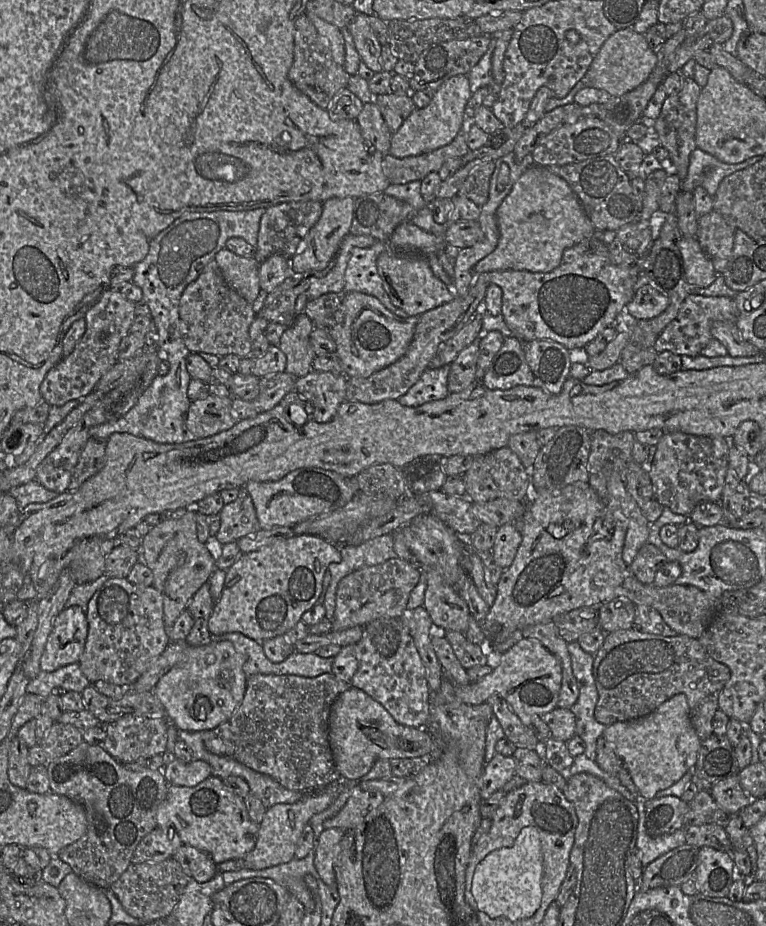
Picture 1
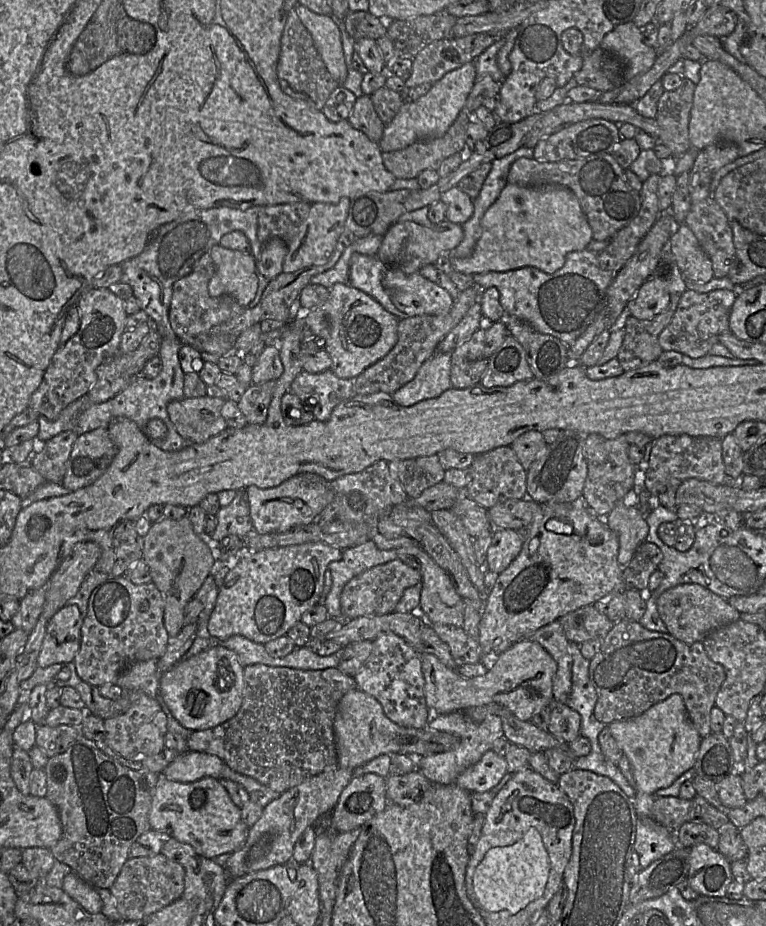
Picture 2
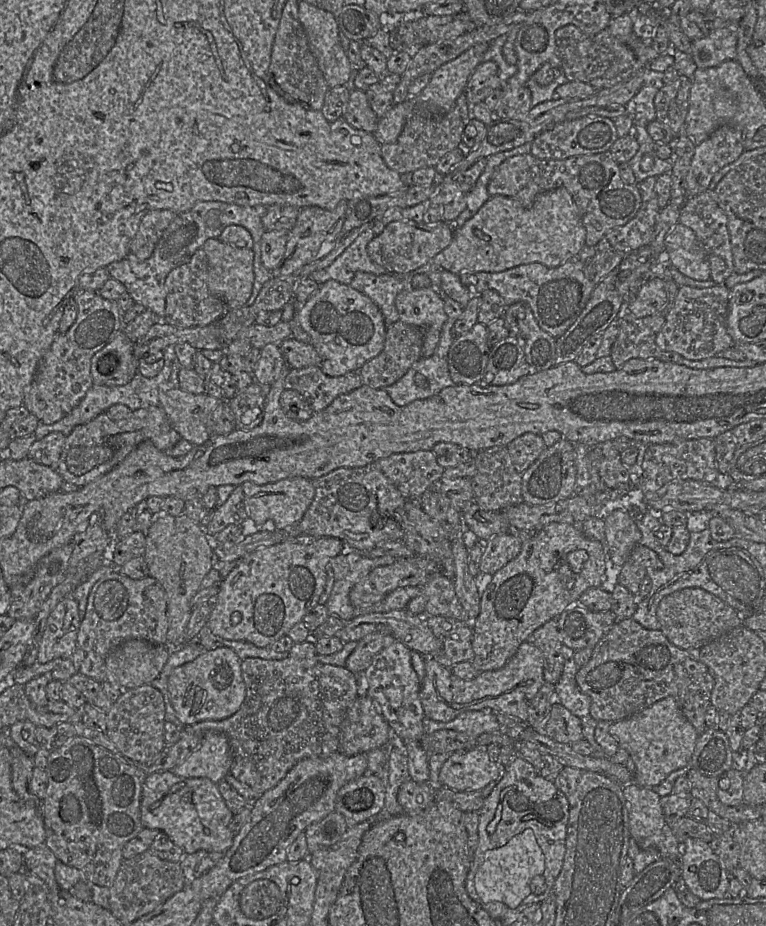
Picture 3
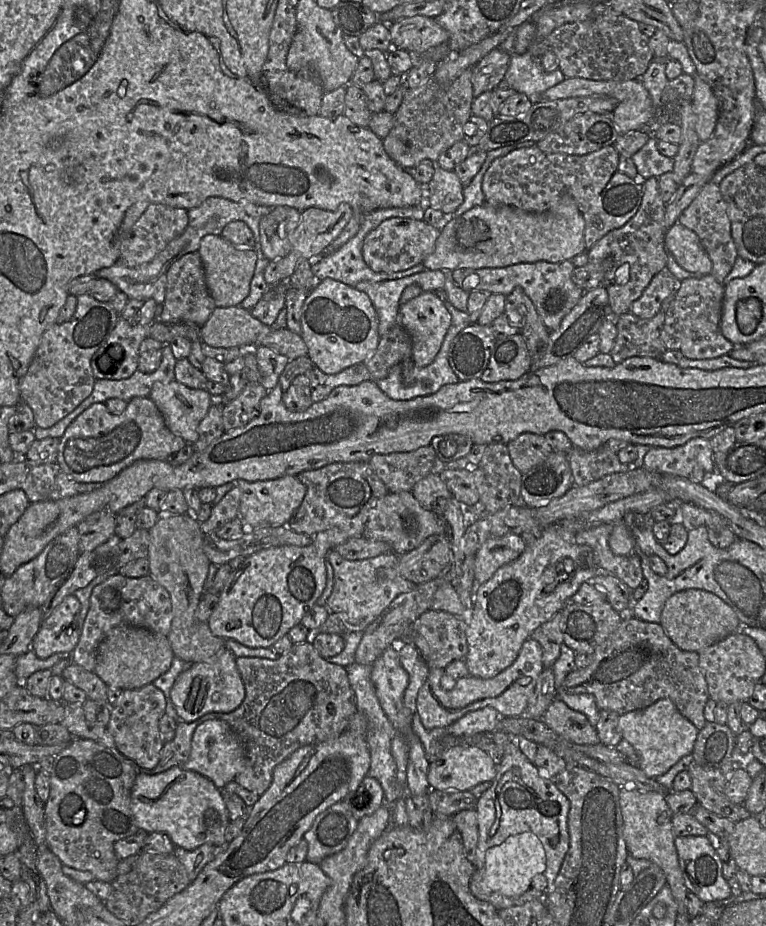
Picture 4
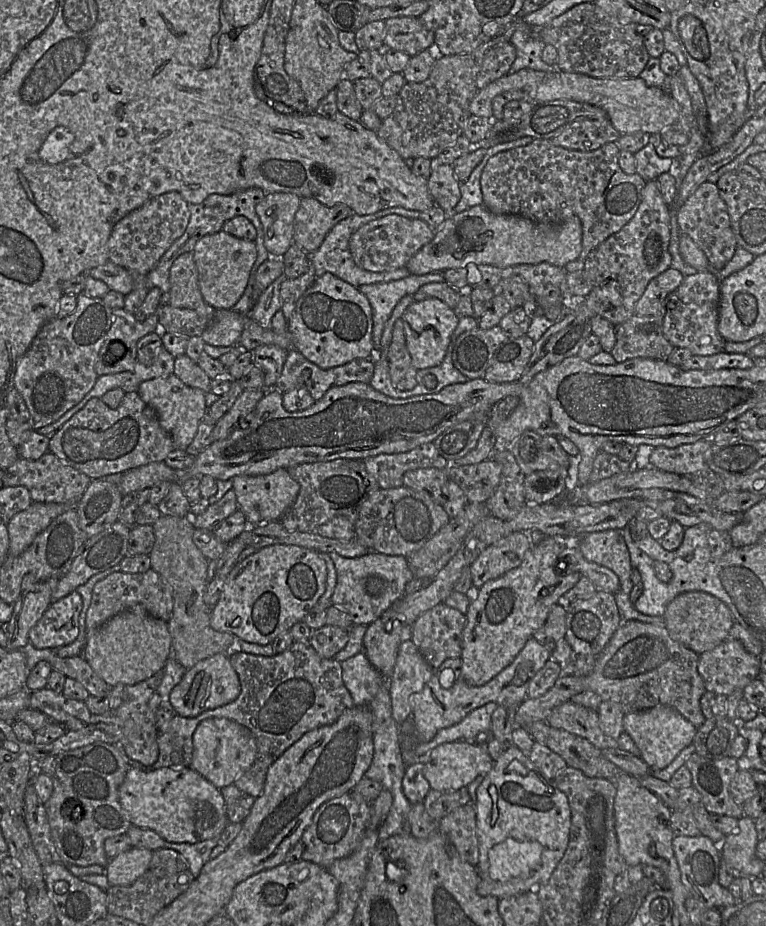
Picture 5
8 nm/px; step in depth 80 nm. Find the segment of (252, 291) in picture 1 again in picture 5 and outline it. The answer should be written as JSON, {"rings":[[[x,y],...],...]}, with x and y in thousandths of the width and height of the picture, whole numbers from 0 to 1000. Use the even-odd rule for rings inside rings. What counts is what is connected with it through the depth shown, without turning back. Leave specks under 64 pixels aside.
{"rings":[[[287,248],[258,259],[252,278],[266,325],[281,334],[302,334],[321,313],[328,290],[336,280],[336,268],[333,260],[309,257]]]}

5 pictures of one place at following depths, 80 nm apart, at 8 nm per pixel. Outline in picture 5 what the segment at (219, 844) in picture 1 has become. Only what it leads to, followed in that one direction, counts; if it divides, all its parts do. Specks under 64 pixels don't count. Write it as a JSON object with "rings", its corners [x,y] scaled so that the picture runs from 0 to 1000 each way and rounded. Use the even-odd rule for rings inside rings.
{"rings":[[[170,828],[155,850],[155,865],[174,892],[200,896],[225,910],[253,911],[279,905],[300,889],[287,852],[247,828],[198,833]]]}

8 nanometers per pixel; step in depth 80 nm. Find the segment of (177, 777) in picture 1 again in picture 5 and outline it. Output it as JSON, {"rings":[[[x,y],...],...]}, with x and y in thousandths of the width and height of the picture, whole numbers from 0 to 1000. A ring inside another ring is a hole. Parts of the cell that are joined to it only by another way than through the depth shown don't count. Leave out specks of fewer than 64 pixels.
{"rings":[[[273,775],[264,779],[253,790],[252,816],[247,829],[262,836],[282,851],[290,852],[304,847],[329,827],[334,814],[334,798],[324,786],[295,775]]]}

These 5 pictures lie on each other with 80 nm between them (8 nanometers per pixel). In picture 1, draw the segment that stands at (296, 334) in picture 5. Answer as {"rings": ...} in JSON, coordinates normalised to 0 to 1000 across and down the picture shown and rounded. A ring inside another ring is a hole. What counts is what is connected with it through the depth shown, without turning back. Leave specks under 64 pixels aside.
{"rings":[[[446,316],[445,329],[427,357],[439,371],[437,383],[446,393],[448,405],[478,408],[517,391],[530,381],[544,348],[546,342],[521,343],[484,319]]]}

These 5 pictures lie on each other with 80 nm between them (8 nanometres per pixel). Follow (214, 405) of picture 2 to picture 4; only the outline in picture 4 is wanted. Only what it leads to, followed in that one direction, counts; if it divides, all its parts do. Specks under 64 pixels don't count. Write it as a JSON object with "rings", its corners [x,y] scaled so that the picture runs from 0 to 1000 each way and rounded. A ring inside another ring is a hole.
{"rings":[[[231,410],[202,413],[195,430],[211,447],[219,463],[243,479],[260,473],[260,458],[277,438],[277,427],[269,421],[249,420]]]}

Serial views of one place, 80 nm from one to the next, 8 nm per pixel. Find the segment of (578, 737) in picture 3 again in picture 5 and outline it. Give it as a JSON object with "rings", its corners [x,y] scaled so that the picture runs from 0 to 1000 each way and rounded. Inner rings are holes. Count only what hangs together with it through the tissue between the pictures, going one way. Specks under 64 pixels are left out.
{"rings":[[[740,757],[726,763],[713,780],[726,787],[734,787],[766,798],[783,810],[807,808],[807,798],[791,794],[783,785],[778,767]]]}

